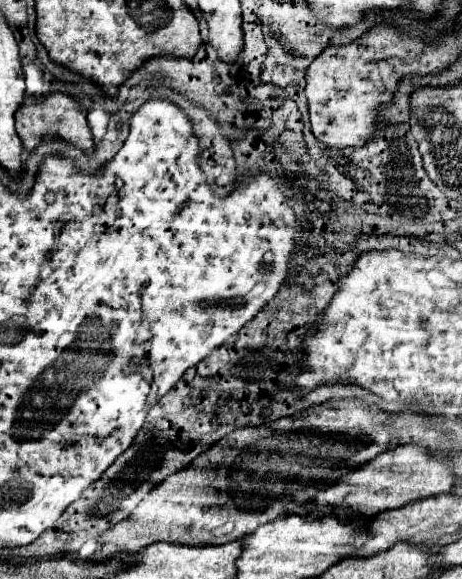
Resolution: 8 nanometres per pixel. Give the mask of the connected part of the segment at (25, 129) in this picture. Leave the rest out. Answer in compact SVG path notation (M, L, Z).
M48 94L42 100L26 98L26 102L16 112L16 130L28 152L32 152L46 136L52 136L52 138L66 140L68 144L80 148L84 154L90 154L94 150L94 142L88 128L90 126L86 122L86 114L80 110L78 102L66 94Z

